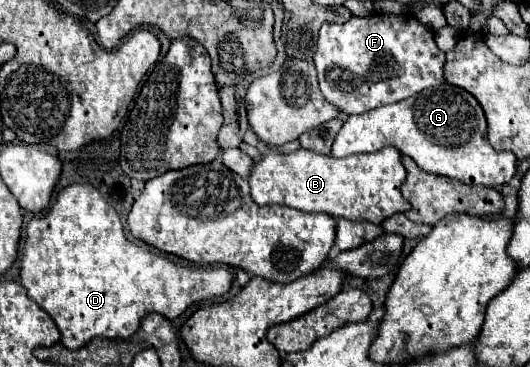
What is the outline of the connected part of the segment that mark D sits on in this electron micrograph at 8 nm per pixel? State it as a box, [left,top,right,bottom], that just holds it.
[20,184,232,350]

